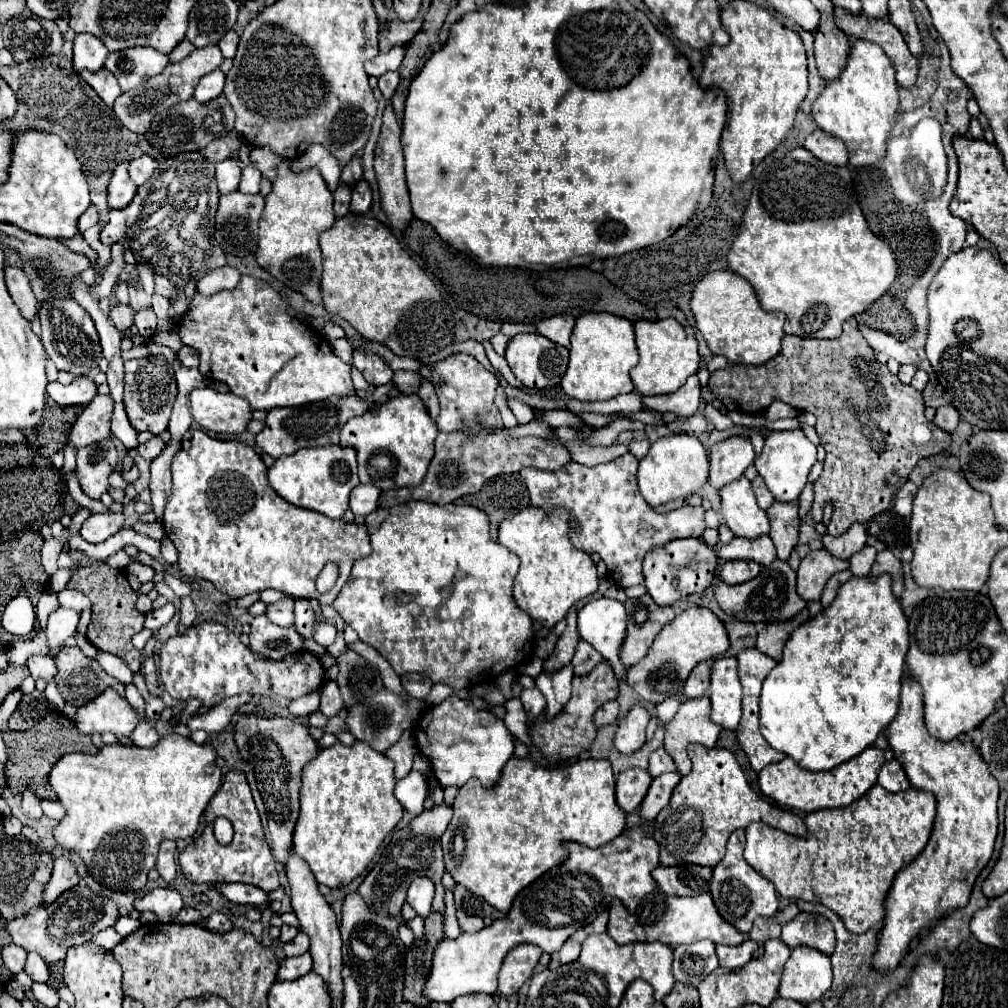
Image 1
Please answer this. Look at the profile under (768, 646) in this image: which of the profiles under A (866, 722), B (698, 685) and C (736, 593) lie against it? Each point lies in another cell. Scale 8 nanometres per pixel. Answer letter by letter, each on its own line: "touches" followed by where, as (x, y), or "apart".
A: touches (789, 637)
B: apart
C: touches (789, 618)

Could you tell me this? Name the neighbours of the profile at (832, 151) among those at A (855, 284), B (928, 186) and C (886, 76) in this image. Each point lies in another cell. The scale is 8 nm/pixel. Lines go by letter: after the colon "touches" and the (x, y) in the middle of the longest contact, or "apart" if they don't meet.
A: touches (821, 160)
B: apart
C: touches (840, 140)

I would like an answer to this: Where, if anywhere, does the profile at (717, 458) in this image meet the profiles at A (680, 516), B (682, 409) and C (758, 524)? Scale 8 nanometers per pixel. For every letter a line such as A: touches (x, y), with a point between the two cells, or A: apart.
A: apart
B: apart
C: touches (731, 481)

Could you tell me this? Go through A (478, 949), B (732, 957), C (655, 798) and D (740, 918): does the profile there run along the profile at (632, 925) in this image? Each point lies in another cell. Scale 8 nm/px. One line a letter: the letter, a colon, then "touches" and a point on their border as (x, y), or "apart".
A: touches (625, 906)
B: touches (732, 945)
C: apart
D: touches (724, 917)

